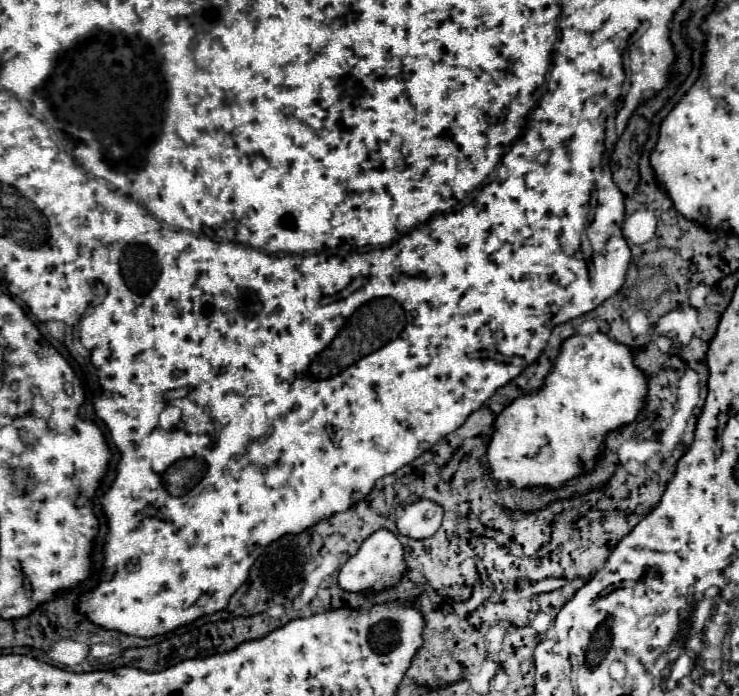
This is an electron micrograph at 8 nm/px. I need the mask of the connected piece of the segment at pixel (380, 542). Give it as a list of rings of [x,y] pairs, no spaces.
[[[378,529],[374,531],[358,549],[356,555],[352,555],[346,565],[340,569],[338,575],[338,585],[346,591],[346,593],[376,593],[376,583],[384,581],[384,589],[392,589],[400,583],[402,575],[404,575],[404,549],[400,547],[400,541],[394,533],[386,531],[386,529]]]

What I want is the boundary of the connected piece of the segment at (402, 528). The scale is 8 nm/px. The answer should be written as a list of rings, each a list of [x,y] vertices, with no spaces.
[[[428,499],[400,505],[396,511],[396,527],[400,535],[410,539],[430,539],[442,521],[442,507]]]

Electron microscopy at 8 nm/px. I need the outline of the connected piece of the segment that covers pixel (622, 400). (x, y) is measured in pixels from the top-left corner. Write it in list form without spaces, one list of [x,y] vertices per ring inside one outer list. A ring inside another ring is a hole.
[[[596,331],[594,335],[572,335],[562,343],[542,389],[530,395],[520,395],[496,417],[482,463],[488,467],[488,473],[496,485],[514,489],[560,489],[568,481],[596,471],[596,463],[606,447],[608,433],[634,423],[646,405],[646,397],[648,375],[634,365],[632,347],[610,339],[602,331]]]

